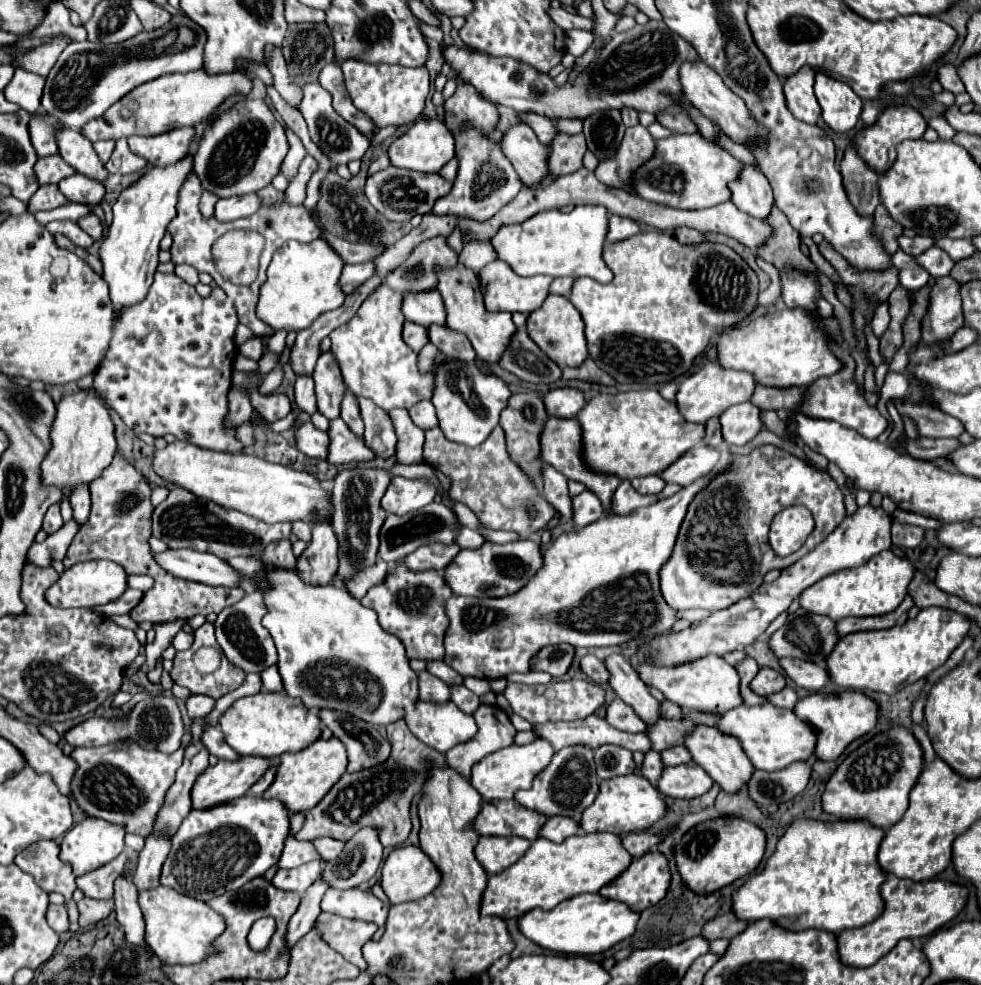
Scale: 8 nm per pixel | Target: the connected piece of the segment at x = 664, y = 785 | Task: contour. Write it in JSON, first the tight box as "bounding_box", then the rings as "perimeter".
{"bounding_box":[657,762,713,798],"perimeter":[[[695,762],[665,768],[657,782],[659,794],[669,798],[695,798],[705,794],[711,786],[713,786],[711,776]]]}

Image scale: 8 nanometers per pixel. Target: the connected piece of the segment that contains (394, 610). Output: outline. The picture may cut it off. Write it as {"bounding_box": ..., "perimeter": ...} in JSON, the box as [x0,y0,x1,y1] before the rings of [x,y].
{"bounding_box":[361,566,453,662],"perimeter":[[[391,566],[385,582],[373,586],[361,598],[361,604],[373,608],[379,614],[379,624],[383,626],[383,630],[403,640],[409,658],[431,662],[431,660],[443,660],[443,634],[447,632],[449,626],[449,618],[445,614],[445,602],[451,596],[453,592],[445,584],[441,572],[435,570],[411,572],[403,566]]]}

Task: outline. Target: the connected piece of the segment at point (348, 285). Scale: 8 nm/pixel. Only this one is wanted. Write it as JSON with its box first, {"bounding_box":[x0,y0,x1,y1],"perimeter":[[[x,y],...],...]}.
{"bounding_box":[339,262,375,294],"perimeter":[[[361,262],[361,264],[347,264],[343,268],[343,274],[339,278],[339,284],[345,294],[351,294],[357,286],[367,282],[367,278],[375,276],[375,264],[373,262]]]}

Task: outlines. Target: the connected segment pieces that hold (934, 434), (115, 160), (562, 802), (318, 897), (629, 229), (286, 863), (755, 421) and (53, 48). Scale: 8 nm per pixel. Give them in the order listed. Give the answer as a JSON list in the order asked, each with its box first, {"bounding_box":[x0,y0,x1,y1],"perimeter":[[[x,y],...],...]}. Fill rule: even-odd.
[{"bounding_box":[895,398,965,438],"perimeter":[[[909,398],[895,400],[895,406],[901,414],[911,416],[917,422],[917,430],[927,438],[959,438],[965,430],[957,418],[943,414],[941,410],[933,410],[927,406],[913,404]]]},{"bounding_box":[107,138,147,174],"perimeter":[[[121,138],[117,140],[115,144],[115,150],[113,150],[113,156],[109,158],[107,162],[107,170],[111,174],[131,174],[131,172],[139,172],[147,166],[147,160],[133,154],[129,150],[129,144],[127,144],[127,138]]]},{"bounding_box":[515,746,599,820],"perimeter":[[[571,746],[563,748],[553,756],[553,762],[533,780],[533,786],[529,790],[515,792],[515,802],[521,806],[535,810],[539,814],[551,816],[567,816],[573,820],[579,820],[581,810],[593,804],[595,796],[599,792],[599,778],[595,774],[593,764],[593,750],[587,746]]]},{"bounding_box":[287,878,331,946],"perimeter":[[[317,878],[301,896],[301,904],[297,908],[297,912],[293,914],[293,918],[289,920],[289,928],[287,928],[287,944],[293,946],[301,936],[305,936],[311,926],[315,924],[317,916],[321,914],[321,906],[319,902],[323,900],[323,894],[329,890],[331,886],[327,886],[327,882],[323,882],[323,878]]]},{"bounding_box":[607,216,639,242],"perimeter":[[[609,216],[609,232],[607,232],[607,242],[619,242],[625,240],[633,234],[639,232],[639,226],[625,216]]]},{"bounding_box":[279,836,319,868],"perimeter":[[[293,836],[287,838],[285,842],[285,848],[283,848],[283,854],[279,858],[279,868],[297,868],[299,864],[305,864],[309,860],[317,860],[319,854],[315,852],[313,844],[311,842],[301,842],[301,840],[295,840]]]},{"bounding_box":[721,402,763,446],"perimeter":[[[743,402],[739,406],[731,406],[721,414],[721,430],[725,442],[733,446],[745,446],[763,430],[763,410],[759,406],[751,406],[751,402]]]},{"bounding_box":[17,38,69,76],"perimeter":[[[63,38],[63,40],[53,40],[51,44],[45,44],[37,50],[31,50],[31,52],[25,52],[25,54],[19,54],[17,56],[17,66],[29,70],[29,72],[35,72],[35,74],[41,74],[41,76],[47,76],[51,66],[57,62],[59,54],[63,52],[63,46],[67,46],[69,42]]]}]

